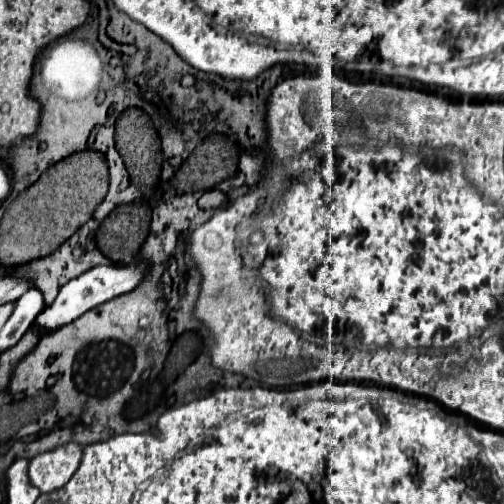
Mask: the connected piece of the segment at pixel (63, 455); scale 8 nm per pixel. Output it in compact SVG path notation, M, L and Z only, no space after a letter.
M64 444L52 452L38 454L30 460L30 482L40 488L40 492L50 492L64 486L76 472L82 458L80 444Z

